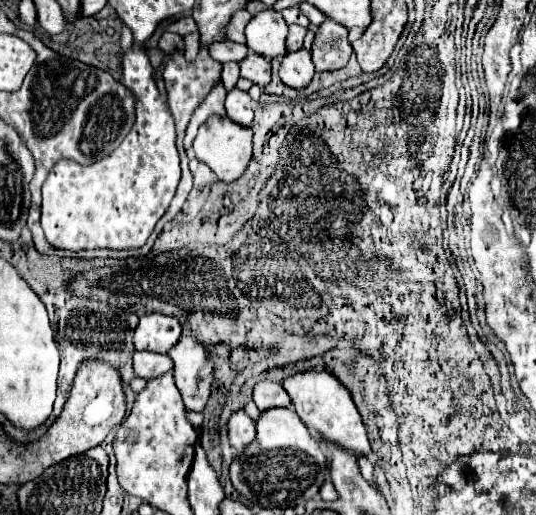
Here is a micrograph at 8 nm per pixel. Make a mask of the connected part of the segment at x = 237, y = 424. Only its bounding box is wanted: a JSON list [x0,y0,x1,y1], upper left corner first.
[227,409,255,455]

